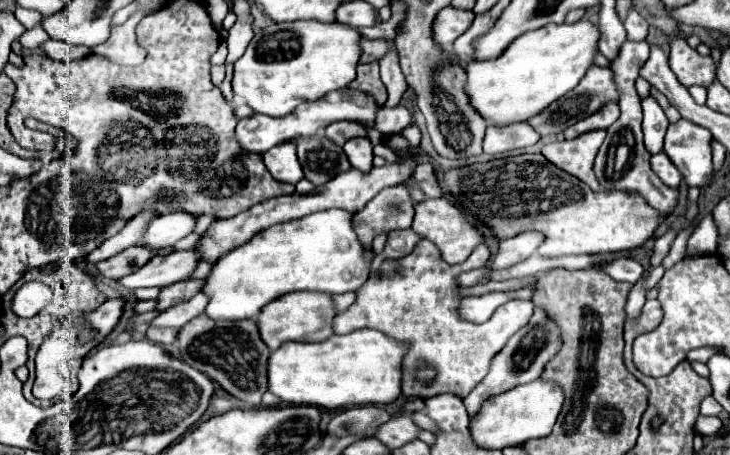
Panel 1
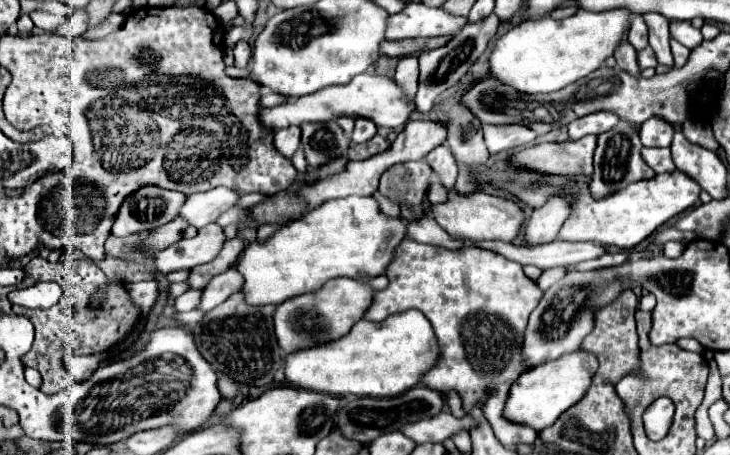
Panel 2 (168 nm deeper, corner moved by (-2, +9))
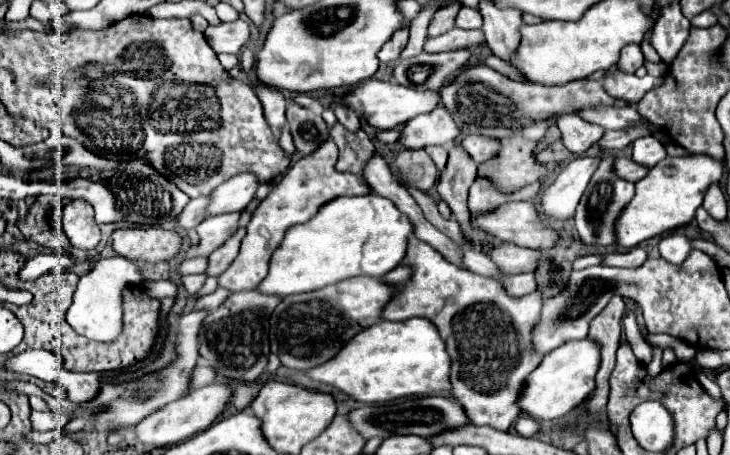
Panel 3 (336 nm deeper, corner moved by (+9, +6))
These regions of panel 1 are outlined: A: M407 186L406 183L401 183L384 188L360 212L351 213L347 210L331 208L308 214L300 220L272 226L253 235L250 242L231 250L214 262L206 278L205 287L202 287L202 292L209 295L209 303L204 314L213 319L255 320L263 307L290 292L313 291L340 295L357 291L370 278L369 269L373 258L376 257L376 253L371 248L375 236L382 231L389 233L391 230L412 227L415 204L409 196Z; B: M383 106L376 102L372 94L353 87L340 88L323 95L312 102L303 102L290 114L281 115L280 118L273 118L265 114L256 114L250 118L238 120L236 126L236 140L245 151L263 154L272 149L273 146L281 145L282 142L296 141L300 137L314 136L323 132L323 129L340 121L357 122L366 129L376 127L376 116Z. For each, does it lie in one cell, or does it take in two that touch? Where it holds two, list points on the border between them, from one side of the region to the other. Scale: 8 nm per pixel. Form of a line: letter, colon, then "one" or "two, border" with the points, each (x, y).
A: two, border (354, 213), (353, 224), (357, 237), (365, 248), (370, 248)
B: one

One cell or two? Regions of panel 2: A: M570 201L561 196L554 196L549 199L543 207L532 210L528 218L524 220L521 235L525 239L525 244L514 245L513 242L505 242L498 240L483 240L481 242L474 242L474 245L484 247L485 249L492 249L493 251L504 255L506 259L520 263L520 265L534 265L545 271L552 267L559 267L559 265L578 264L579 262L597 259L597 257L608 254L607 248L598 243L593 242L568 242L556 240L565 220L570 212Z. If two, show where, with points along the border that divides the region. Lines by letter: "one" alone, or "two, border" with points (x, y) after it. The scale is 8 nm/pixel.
A: two, border (555, 240), (531, 246), (523, 245)

